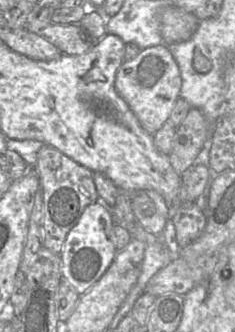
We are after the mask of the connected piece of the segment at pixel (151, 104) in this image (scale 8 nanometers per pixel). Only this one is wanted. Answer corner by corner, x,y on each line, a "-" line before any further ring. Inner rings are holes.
168,46
146,48
134,59
124,61
116,73
115,89
144,130
151,135
155,134
167,122
176,100
180,97
180,71

